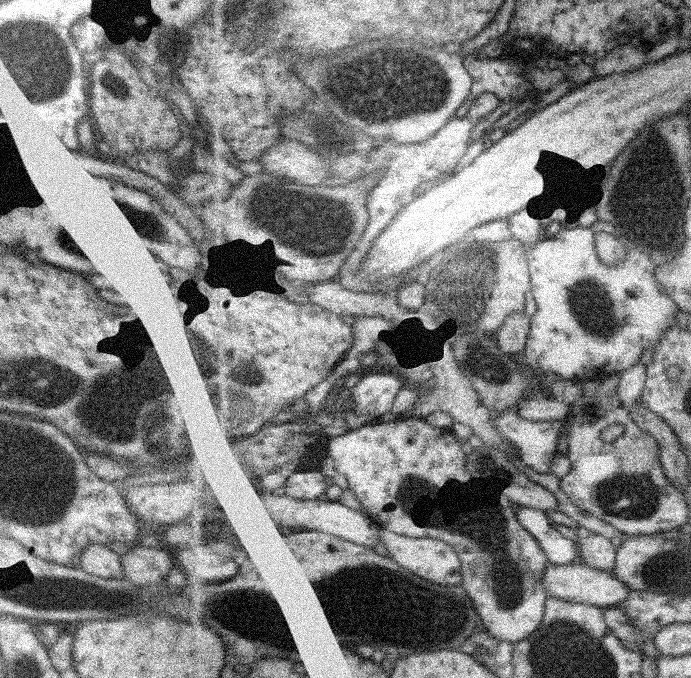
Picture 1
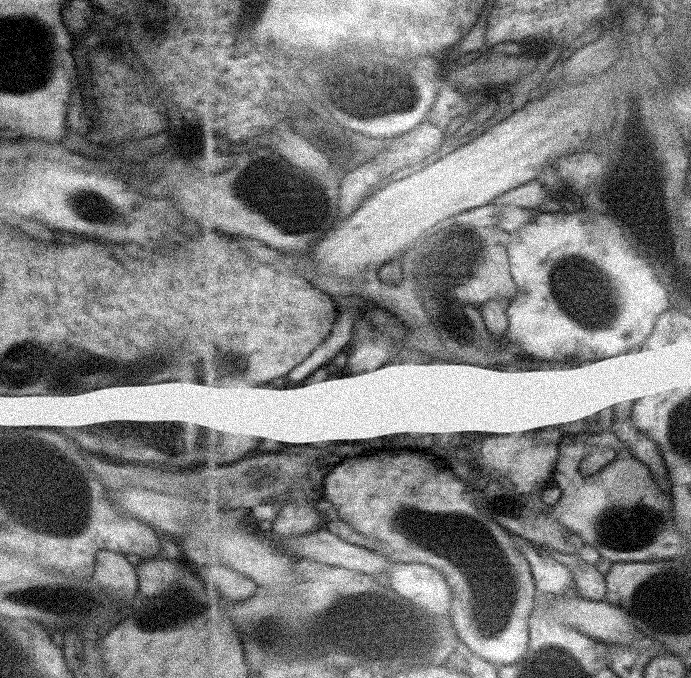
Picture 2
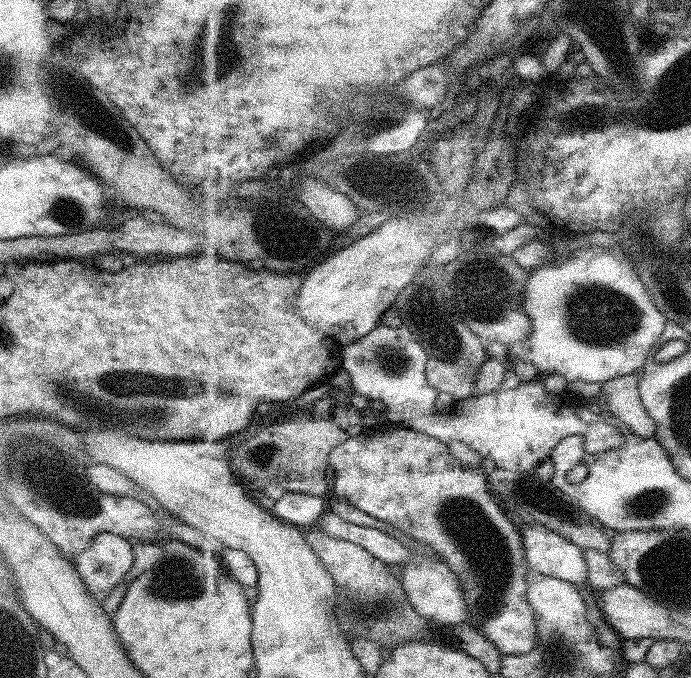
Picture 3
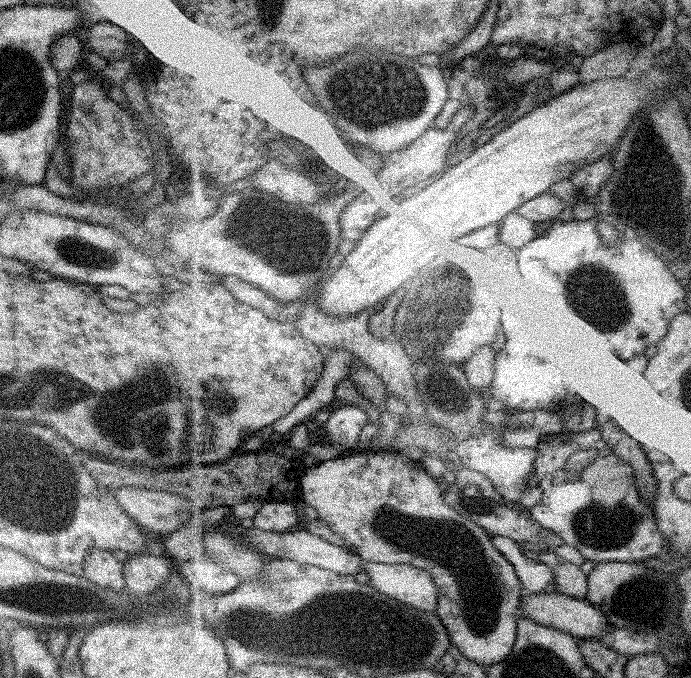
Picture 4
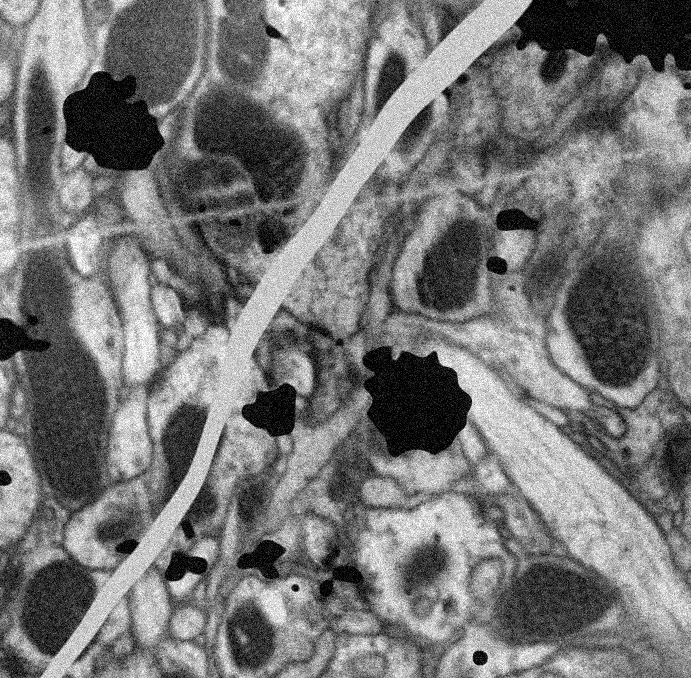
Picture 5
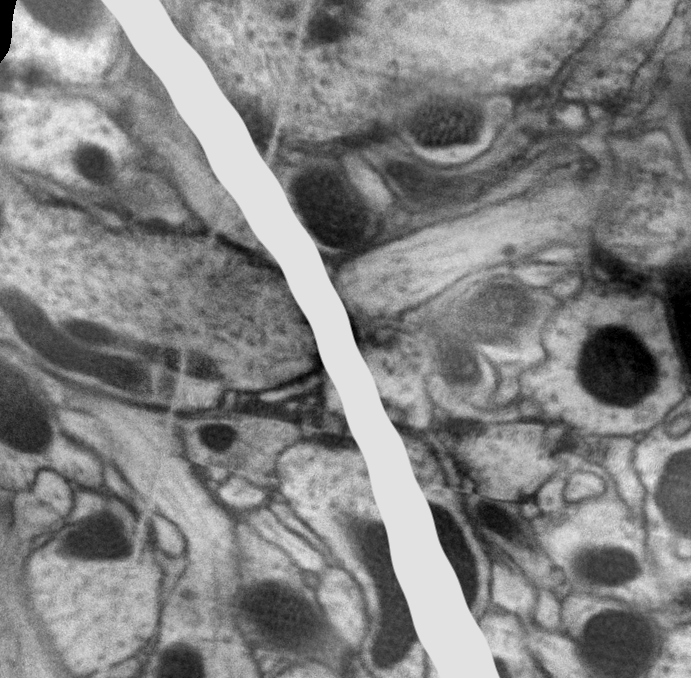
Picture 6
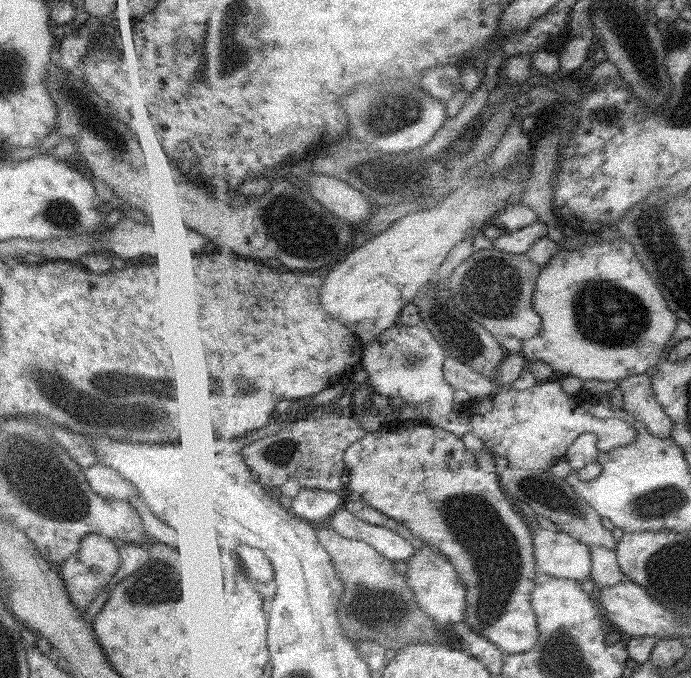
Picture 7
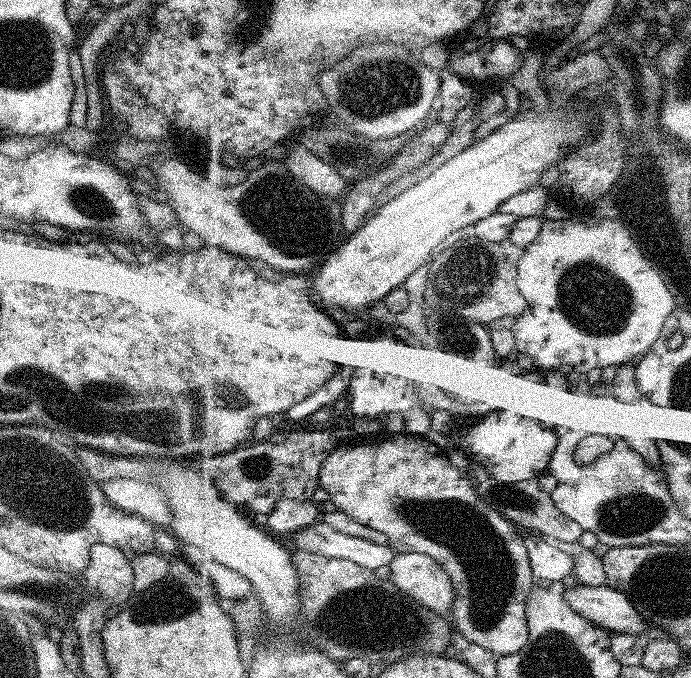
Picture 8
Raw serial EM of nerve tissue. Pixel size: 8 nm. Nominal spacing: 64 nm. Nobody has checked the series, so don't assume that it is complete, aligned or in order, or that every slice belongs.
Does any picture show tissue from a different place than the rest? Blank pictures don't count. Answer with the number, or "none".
none

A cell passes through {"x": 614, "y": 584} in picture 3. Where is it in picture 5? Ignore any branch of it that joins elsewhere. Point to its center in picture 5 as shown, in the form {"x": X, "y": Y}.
{"x": 186, "y": 624}

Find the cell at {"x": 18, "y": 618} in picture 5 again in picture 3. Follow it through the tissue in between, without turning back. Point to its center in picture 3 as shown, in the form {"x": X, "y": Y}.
{"x": 569, "y": 657}

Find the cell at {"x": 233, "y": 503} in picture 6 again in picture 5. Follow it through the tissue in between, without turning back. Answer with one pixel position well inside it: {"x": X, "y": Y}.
{"x": 170, "y": 309}

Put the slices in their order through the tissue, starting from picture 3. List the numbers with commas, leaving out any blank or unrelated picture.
3, 7, 6, 8, 2, 4, 1, 5

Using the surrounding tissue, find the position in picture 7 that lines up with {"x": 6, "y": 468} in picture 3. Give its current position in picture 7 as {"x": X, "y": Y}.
{"x": 0, "y": 469}

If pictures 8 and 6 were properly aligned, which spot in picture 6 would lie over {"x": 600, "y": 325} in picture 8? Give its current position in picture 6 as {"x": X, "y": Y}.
{"x": 611, "y": 394}

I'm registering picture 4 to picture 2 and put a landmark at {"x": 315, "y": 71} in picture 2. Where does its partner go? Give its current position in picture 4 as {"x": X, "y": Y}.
{"x": 327, "y": 80}

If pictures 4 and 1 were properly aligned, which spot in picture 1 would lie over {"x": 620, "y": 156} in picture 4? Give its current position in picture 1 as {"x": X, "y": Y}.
{"x": 623, "y": 161}

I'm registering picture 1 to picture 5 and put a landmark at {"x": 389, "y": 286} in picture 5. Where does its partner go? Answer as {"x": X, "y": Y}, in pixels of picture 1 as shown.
{"x": 310, "y": 284}

